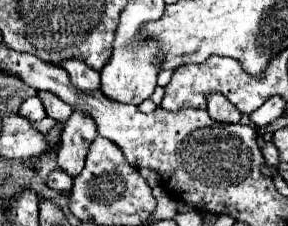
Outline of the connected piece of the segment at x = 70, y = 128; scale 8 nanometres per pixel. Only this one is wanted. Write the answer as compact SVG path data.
M74 112L68 122L64 124L62 140L58 146L58 166L64 170L70 178L76 178L84 168L84 158L98 136L94 120L90 120L82 112Z

